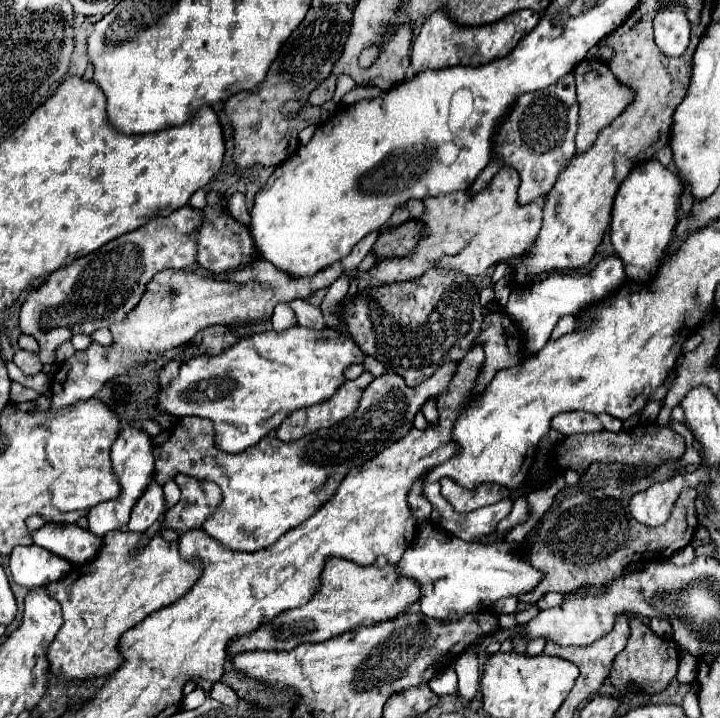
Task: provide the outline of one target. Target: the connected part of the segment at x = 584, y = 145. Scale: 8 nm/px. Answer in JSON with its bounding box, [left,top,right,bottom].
[575,60,633,152]

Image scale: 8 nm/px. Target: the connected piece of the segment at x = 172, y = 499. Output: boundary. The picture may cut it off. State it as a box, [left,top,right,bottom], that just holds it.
[163,482,179,510]

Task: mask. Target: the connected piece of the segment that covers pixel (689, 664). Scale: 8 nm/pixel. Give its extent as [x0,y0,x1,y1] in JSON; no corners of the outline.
[677,654,697,684]

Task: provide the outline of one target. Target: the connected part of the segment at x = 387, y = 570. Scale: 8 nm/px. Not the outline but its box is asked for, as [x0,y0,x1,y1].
[225,558,421,670]

